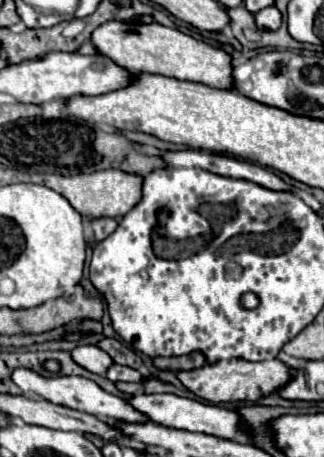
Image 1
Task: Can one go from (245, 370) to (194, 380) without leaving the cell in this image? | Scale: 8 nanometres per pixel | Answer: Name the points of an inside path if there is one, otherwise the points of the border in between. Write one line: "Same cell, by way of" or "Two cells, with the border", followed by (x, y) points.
Same cell, by way of (221, 370)

